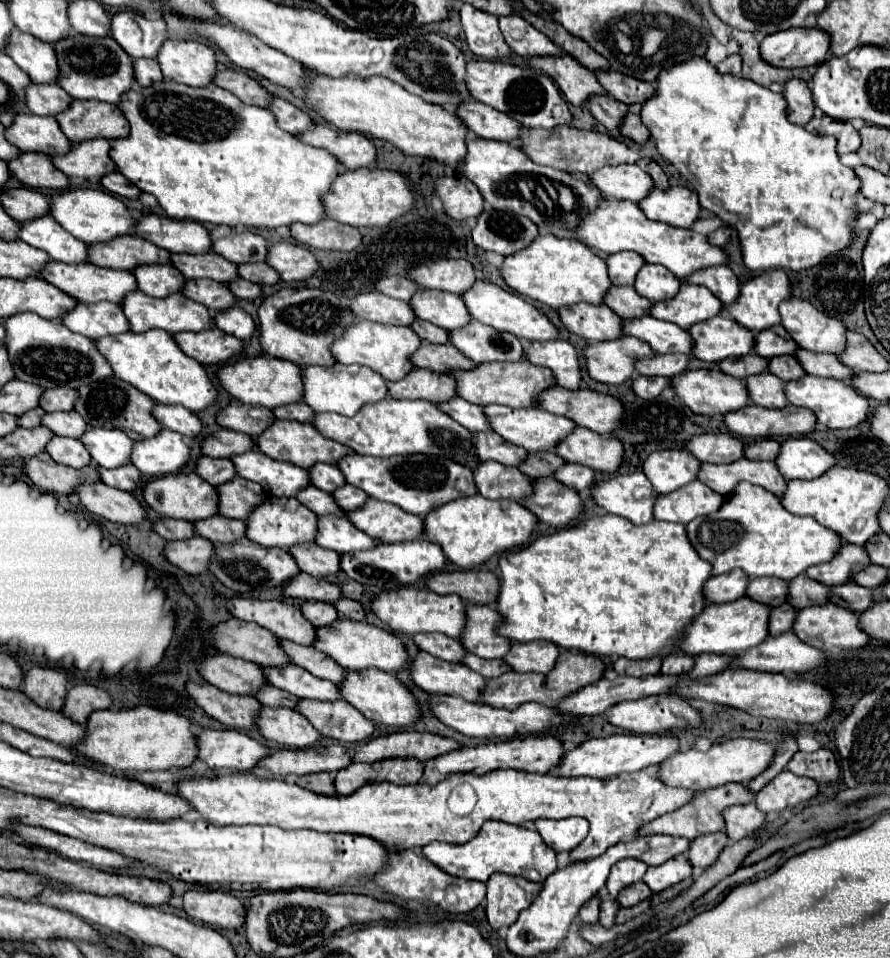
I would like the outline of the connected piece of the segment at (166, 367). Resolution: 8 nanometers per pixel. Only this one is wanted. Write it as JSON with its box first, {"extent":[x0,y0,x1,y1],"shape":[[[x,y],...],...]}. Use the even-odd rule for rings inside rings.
{"extent":[95,330,217,412],"shape":[[[147,330],[141,334],[125,332],[117,336],[105,336],[97,338],[95,346],[107,358],[107,362],[113,368],[113,374],[119,380],[135,386],[155,402],[179,404],[191,412],[199,412],[211,406],[217,398],[217,390],[209,382],[205,368],[197,360],[183,354],[173,342],[173,336],[165,330]]]}

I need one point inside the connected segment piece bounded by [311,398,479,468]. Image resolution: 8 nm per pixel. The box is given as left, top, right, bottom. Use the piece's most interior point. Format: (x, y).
(392, 427)

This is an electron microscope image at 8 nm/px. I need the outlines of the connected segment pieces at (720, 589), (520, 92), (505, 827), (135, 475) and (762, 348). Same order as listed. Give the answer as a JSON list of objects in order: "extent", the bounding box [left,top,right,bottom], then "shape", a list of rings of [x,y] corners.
[{"extent":[703,570,749,604],"shape":[[[731,570],[729,574],[711,576],[703,584],[703,598],[707,604],[733,602],[733,600],[745,596],[747,584],[749,584],[749,578],[745,576],[743,570]]]},{"extent":[465,60,571,128],"shape":[[[469,60],[465,64],[465,84],[469,86],[469,94],[499,112],[505,112],[513,120],[523,126],[533,128],[553,128],[571,122],[571,114],[567,102],[563,100],[559,88],[545,74],[537,74],[533,68],[521,68],[505,62],[489,62],[489,60]]]},{"extent":[421,820,557,882],"shape":[[[495,820],[485,822],[485,826],[481,826],[481,830],[477,832],[475,838],[471,838],[471,842],[465,844],[431,842],[421,848],[421,856],[447,874],[467,880],[479,880],[479,882],[487,882],[487,878],[495,872],[523,876],[525,880],[531,882],[543,882],[549,874],[557,870],[555,852],[549,846],[545,846],[545,842],[535,830],[525,830],[521,826],[495,822]]]},{"extent":[97,464,141,492],"shape":[[[125,464],[119,468],[111,468],[111,470],[97,466],[97,474],[103,484],[117,488],[117,490],[127,490],[127,492],[139,486],[139,476],[141,476],[141,472],[133,464]]]},{"extent":[755,330,799,358],"shape":[[[761,330],[755,336],[755,352],[763,358],[773,358],[781,354],[795,354],[799,346],[791,338],[781,338],[773,330]]]}]

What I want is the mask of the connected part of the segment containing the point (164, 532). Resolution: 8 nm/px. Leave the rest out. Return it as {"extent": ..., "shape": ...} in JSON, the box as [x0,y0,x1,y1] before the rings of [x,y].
{"extent":[153,518,193,540],"shape":[[[161,518],[153,524],[153,530],[165,538],[165,540],[187,540],[191,538],[193,532],[193,522],[187,520],[171,520],[171,518]]]}

